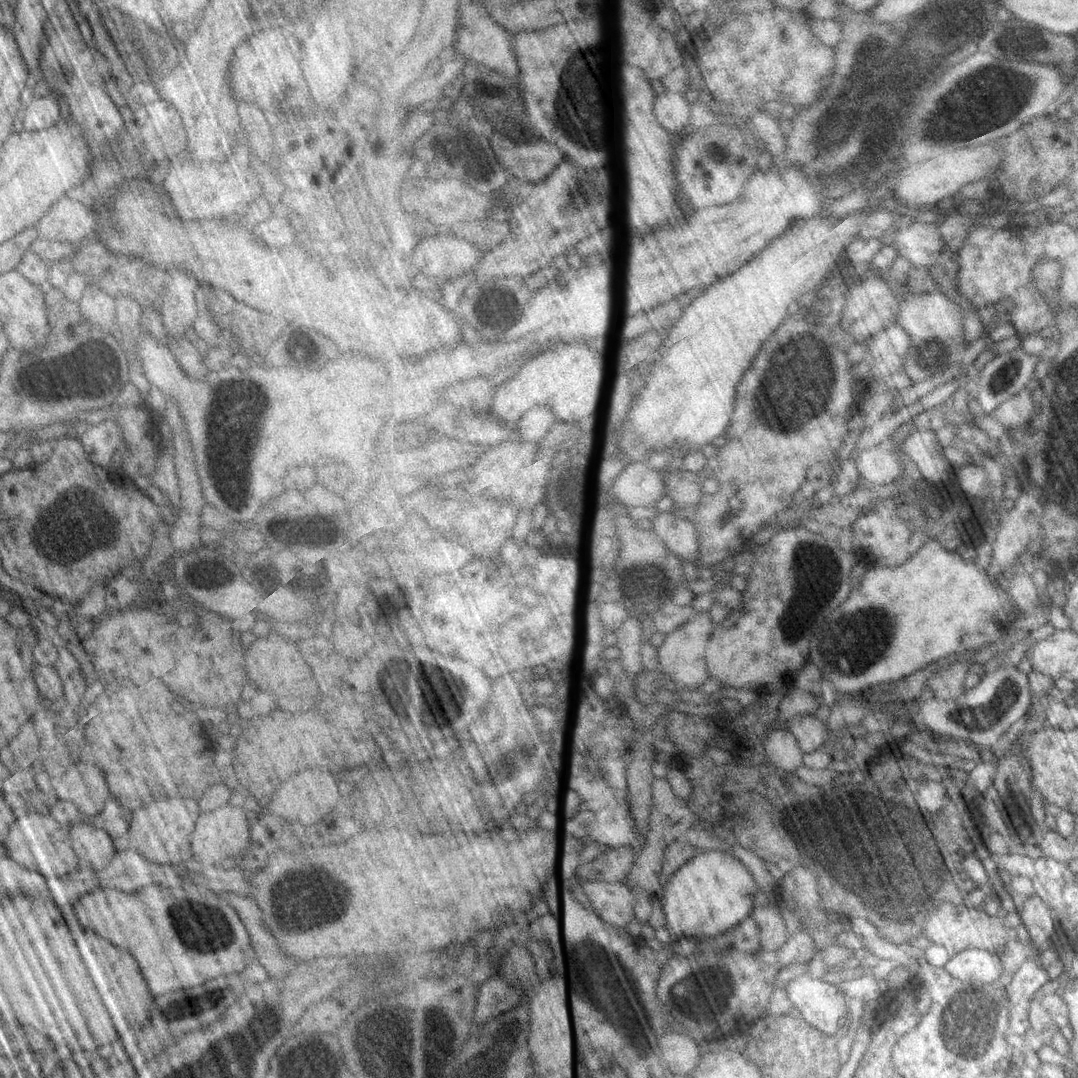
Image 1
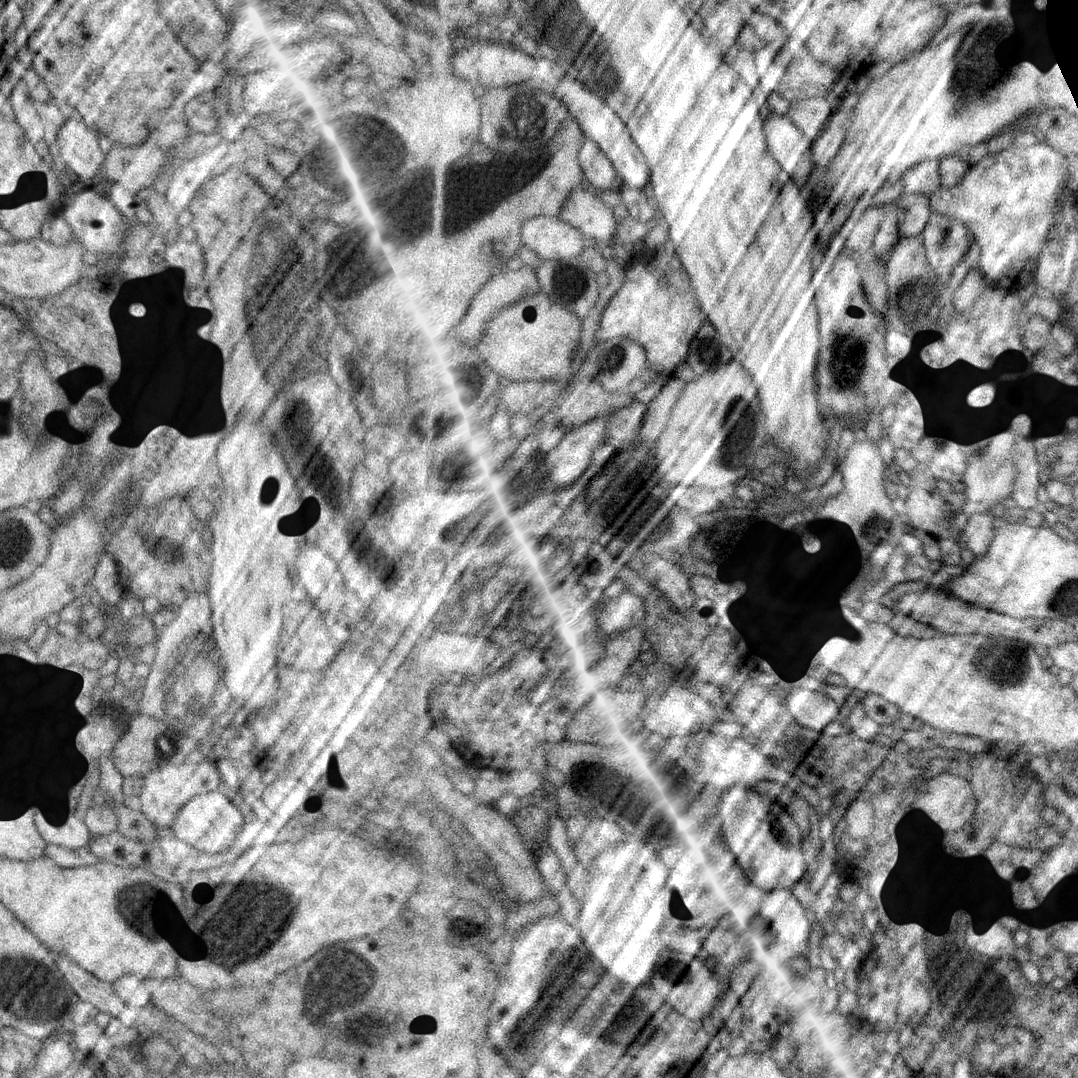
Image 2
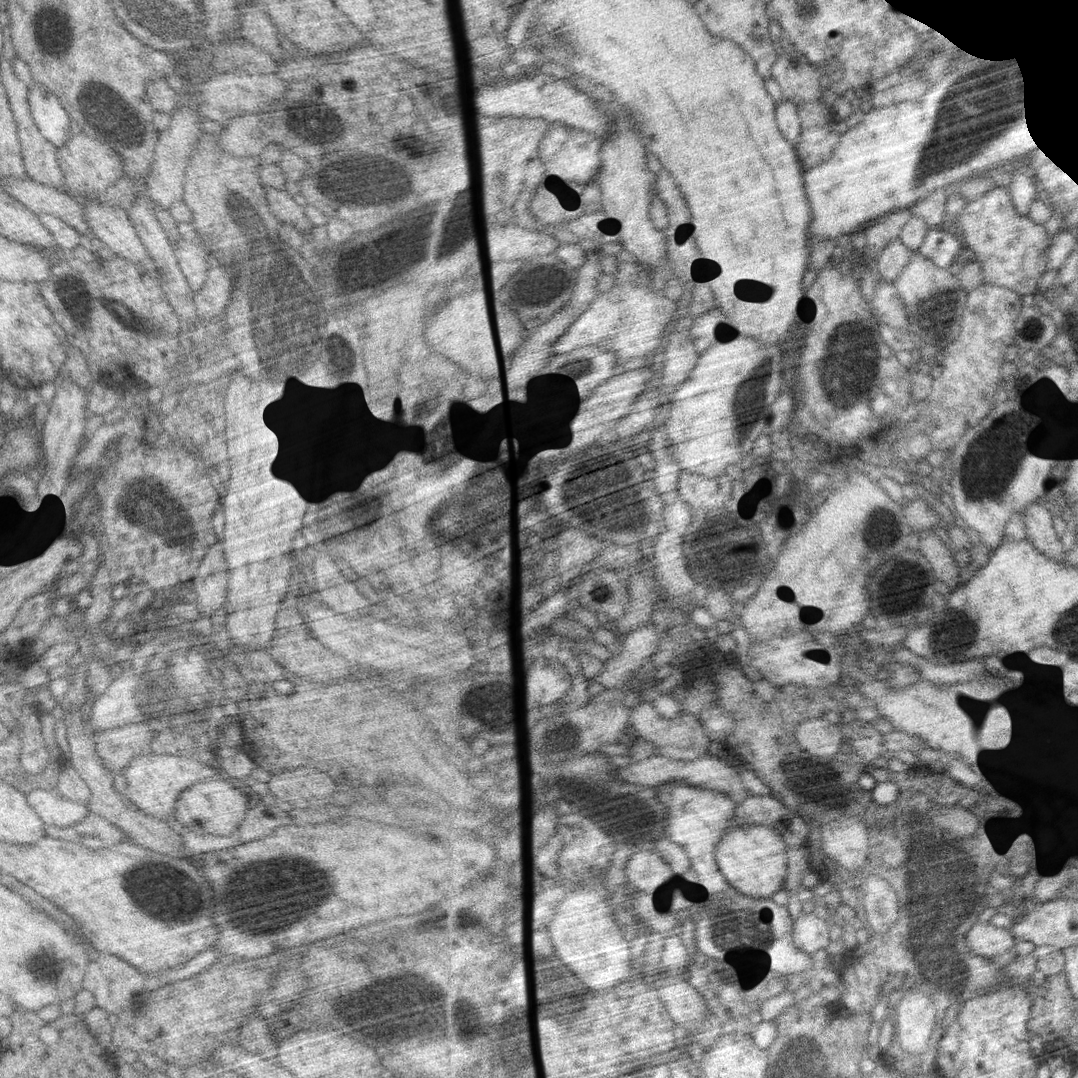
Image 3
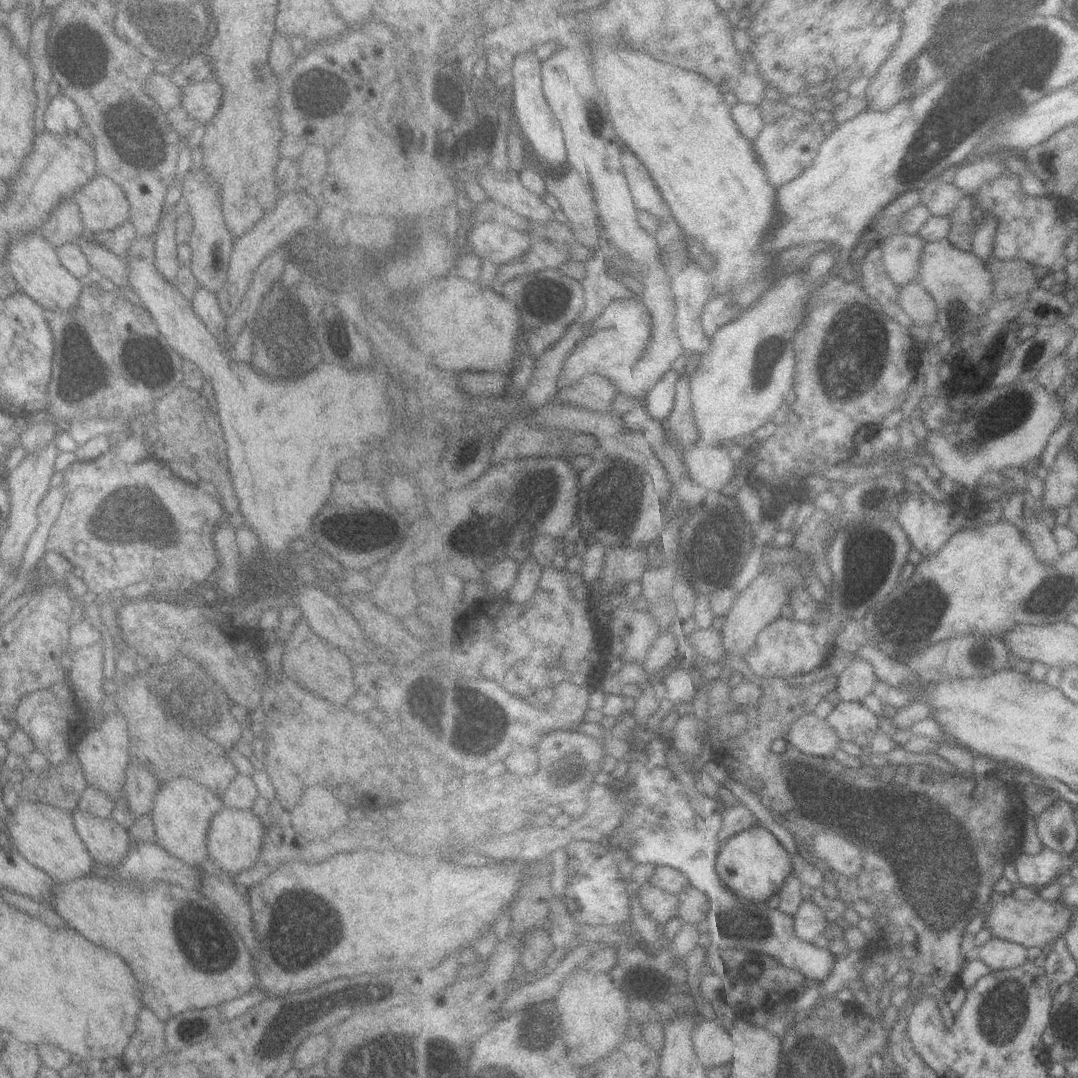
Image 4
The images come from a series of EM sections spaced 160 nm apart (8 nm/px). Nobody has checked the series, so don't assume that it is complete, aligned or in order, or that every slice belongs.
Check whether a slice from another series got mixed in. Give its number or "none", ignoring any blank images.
none

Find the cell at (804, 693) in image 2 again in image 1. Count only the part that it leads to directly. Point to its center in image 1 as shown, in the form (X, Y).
(782, 748)

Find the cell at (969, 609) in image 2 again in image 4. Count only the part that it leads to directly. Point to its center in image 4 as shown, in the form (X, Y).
(1061, 645)

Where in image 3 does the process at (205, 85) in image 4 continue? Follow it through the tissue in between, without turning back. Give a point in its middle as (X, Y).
(230, 95)

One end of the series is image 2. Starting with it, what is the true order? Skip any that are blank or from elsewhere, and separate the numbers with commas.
2, 3, 4, 1

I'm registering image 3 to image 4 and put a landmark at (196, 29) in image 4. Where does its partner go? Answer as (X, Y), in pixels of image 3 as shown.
(183, 23)

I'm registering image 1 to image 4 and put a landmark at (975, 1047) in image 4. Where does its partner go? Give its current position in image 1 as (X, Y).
(945, 1055)

